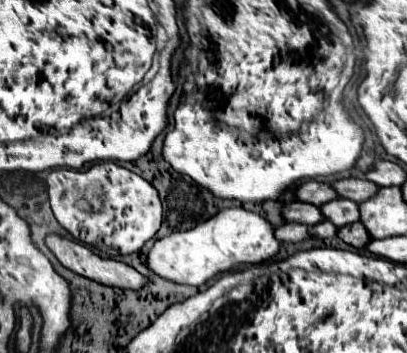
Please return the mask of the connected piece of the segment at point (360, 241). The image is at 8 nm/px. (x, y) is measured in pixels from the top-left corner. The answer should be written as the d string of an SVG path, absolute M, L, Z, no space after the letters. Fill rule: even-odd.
M356 222L356 224L350 224L350 226L340 228L338 236L340 236L346 244L350 244L350 246L354 246L354 248L358 248L358 250L362 250L362 248L372 240L372 236L368 234L368 230L364 228L362 222Z

